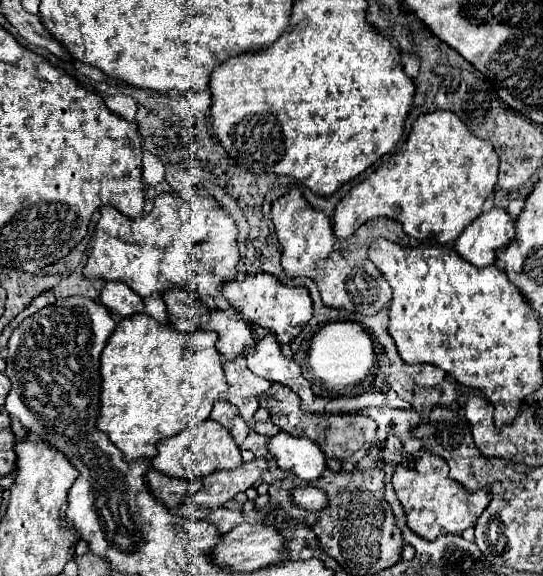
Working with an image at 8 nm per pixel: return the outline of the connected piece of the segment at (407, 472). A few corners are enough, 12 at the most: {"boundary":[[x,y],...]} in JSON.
{"boundary":[[419,451],[395,467],[407,525],[423,539],[461,535],[491,501],[465,491],[445,459]]}

